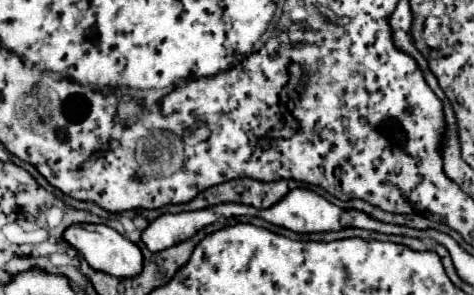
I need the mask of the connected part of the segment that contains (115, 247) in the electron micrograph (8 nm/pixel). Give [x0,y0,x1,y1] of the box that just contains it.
[65,224,143,278]

